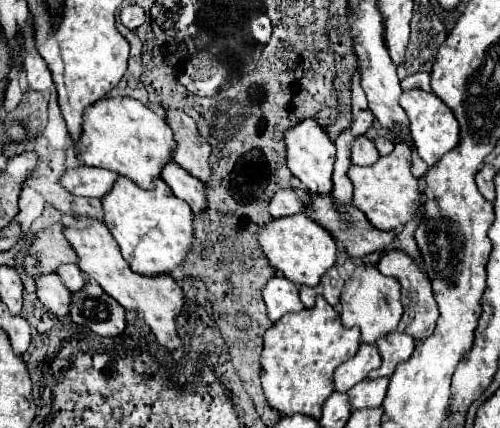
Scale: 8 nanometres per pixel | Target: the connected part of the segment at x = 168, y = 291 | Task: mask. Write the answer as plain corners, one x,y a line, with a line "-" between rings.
77,218
75,224
65,228
65,236
79,256
79,268
85,274
89,274
93,280
97,280
101,288
109,296
113,296
125,310
141,312
145,316
143,320
147,322
151,332
157,336
157,340
161,340
161,344
171,352
173,360
179,360
183,356
183,346
181,346
181,338
177,336
177,316
185,308
181,286
169,274
145,278
133,272
129,262
125,262
125,258
121,256
121,250
115,238
111,236
109,228
99,220

